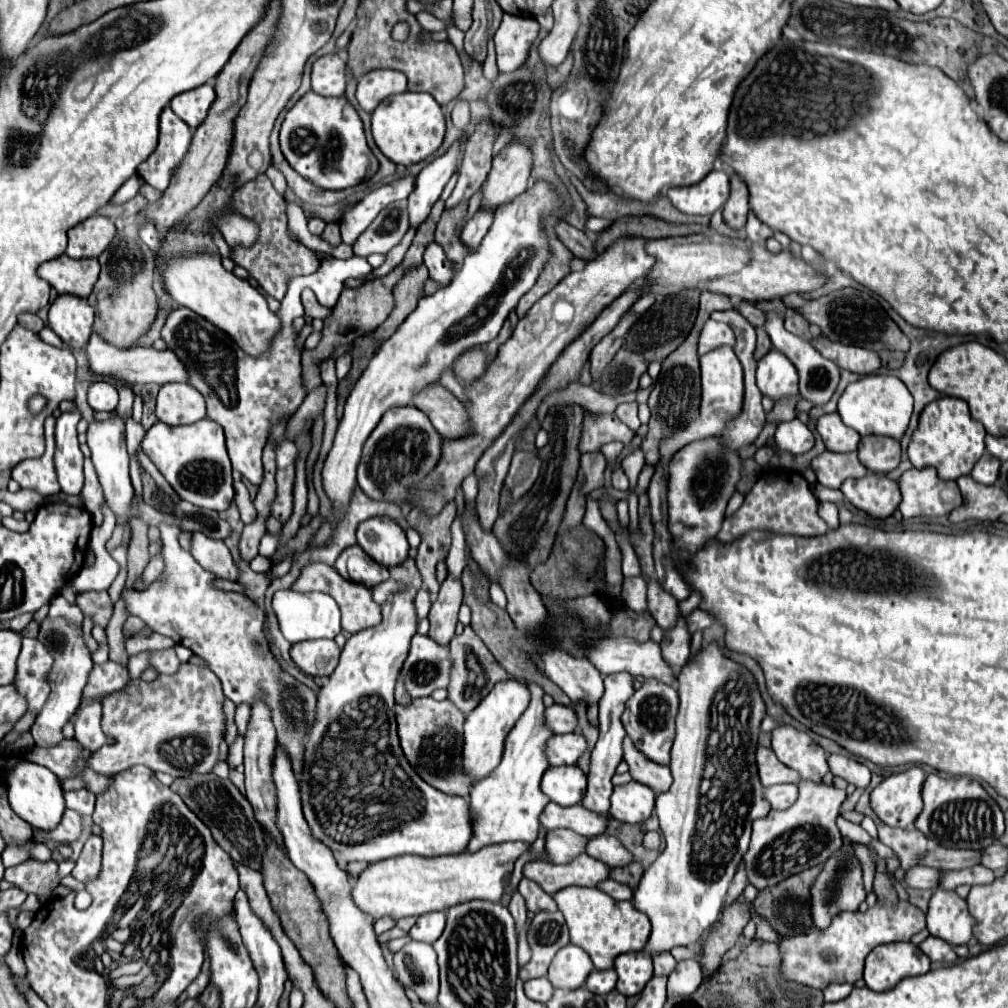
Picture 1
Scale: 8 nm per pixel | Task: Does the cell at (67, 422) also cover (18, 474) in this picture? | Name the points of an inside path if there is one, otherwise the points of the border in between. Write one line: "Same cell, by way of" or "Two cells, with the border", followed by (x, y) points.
Two cells, with the border (57, 419), (55, 428), (56, 448), (54, 455), (54, 465), (57, 480), (61, 487), (61, 492)

